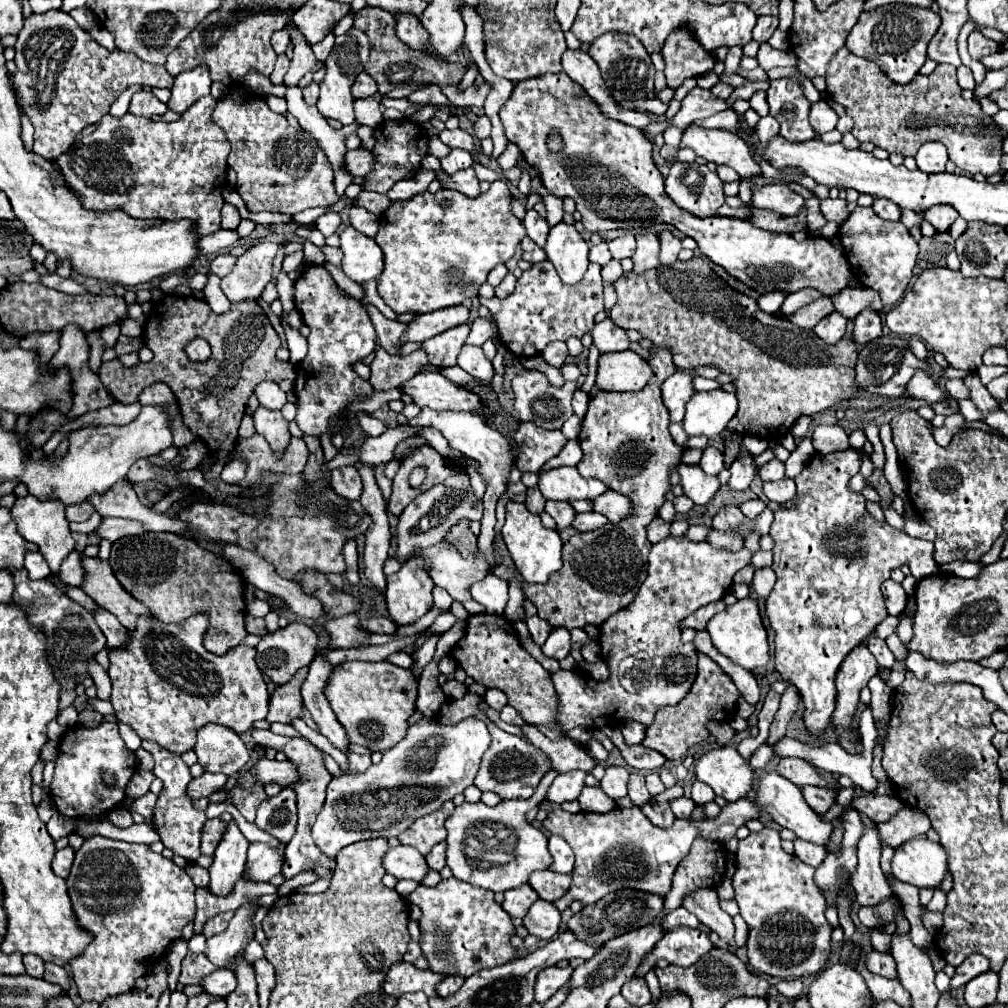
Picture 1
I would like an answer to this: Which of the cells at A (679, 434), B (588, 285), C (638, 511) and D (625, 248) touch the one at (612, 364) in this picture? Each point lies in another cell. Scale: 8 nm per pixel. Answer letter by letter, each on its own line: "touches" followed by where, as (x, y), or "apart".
A: apart
B: apart
C: touches (631, 391)
D: apart

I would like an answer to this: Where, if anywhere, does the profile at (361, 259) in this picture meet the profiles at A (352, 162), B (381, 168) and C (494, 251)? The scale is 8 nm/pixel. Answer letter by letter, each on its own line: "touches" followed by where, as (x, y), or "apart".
A: apart
B: apart
C: touches (383, 257)

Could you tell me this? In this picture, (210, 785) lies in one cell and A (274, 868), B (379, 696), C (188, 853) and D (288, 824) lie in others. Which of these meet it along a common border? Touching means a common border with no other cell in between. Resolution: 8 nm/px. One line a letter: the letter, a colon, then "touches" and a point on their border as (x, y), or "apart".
A: apart
B: apart
C: touches (186, 789)
D: apart

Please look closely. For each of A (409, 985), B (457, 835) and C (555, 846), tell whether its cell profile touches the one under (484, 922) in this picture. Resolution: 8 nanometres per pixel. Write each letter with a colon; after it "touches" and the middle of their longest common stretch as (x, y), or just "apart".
A: touches (436, 973)
B: touches (473, 884)
C: apart

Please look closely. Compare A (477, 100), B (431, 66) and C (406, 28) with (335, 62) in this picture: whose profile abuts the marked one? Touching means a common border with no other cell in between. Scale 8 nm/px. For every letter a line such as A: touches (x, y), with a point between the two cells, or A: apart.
A: apart
B: touches (367, 38)
C: apart

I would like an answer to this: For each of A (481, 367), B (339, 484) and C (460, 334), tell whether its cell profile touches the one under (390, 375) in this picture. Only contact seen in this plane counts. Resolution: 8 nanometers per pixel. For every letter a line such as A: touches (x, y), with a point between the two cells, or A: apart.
A: apart
B: apart
C: touches (426, 355)

